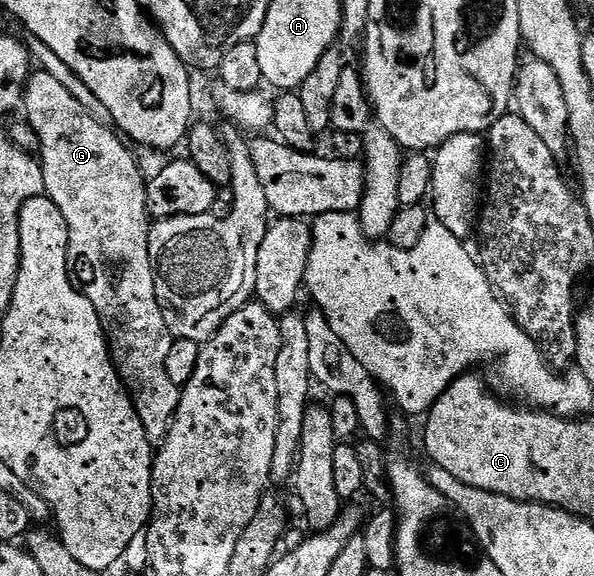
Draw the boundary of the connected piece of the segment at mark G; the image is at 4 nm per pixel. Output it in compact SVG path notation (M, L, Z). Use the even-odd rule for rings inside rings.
M42 72L30 77L25 85L24 110L29 127L41 141L39 161L45 181L45 194L57 205L59 212L63 212L63 220L67 220L69 265L75 268L76 281L84 287L83 292L99 313L105 339L109 341L113 366L125 385L125 391L129 393L135 412L143 424L143 432L147 432L150 442L160 444L173 427L182 387L173 383L171 376L167 376L167 352L171 352L174 337L167 328L156 296L156 271L149 248L151 219L145 195L146 175L141 175L132 152L128 150L130 147L110 127L97 124L86 108L54 77Z

